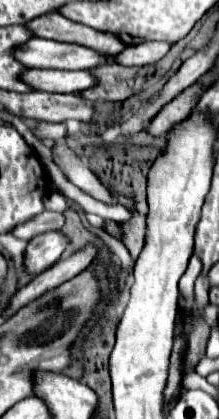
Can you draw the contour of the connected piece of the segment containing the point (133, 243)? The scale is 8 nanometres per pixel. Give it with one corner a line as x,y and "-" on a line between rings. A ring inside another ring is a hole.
133,210
133,214
135,216
129,220
129,224
127,226
123,224
121,228
125,232
125,244
136,261
145,244
145,216
135,212
135,210

